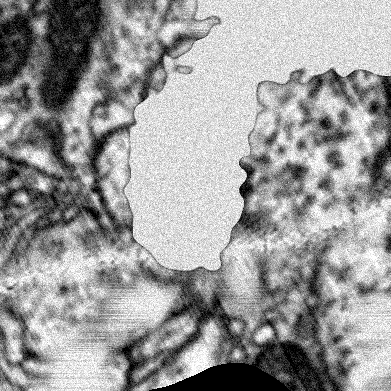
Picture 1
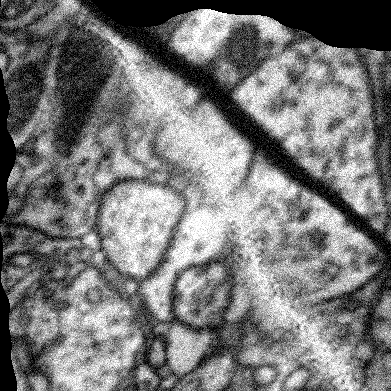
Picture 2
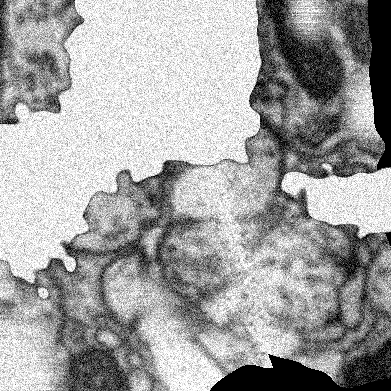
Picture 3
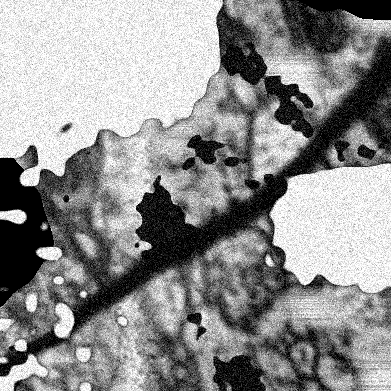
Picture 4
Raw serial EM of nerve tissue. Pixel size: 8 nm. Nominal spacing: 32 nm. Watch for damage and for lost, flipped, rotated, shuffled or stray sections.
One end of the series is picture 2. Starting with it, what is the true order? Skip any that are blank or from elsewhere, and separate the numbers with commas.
2, 1, 3, 4

